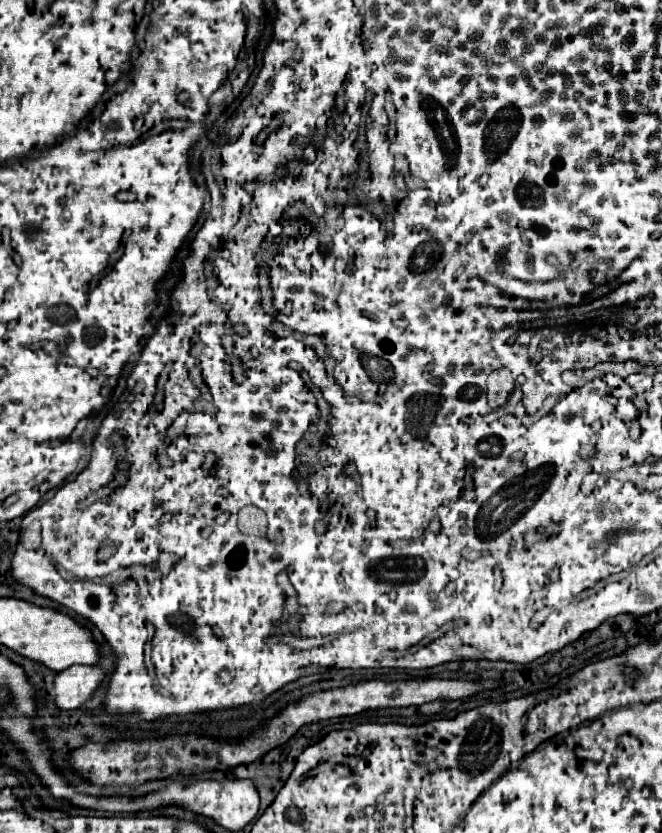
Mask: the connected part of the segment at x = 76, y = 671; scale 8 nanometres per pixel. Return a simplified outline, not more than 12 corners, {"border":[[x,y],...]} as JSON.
{"border":[[72,666],[54,680],[58,710],[80,708],[102,668]]}

